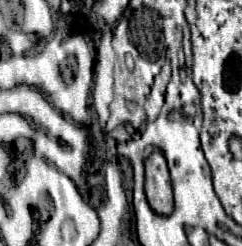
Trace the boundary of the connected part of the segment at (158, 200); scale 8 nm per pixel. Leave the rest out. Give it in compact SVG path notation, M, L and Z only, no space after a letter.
M155 150L145 160L145 194L151 208L159 214L173 212L173 190L169 180L169 168L161 150Z

